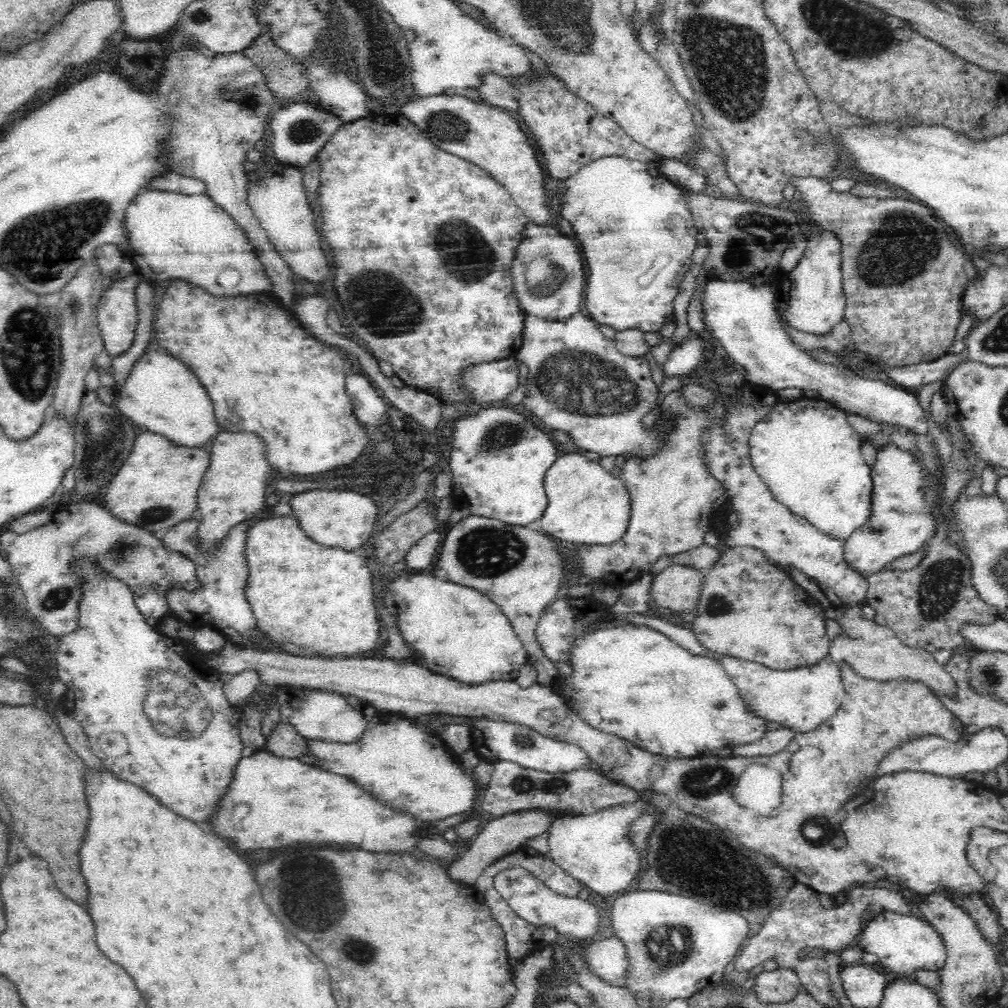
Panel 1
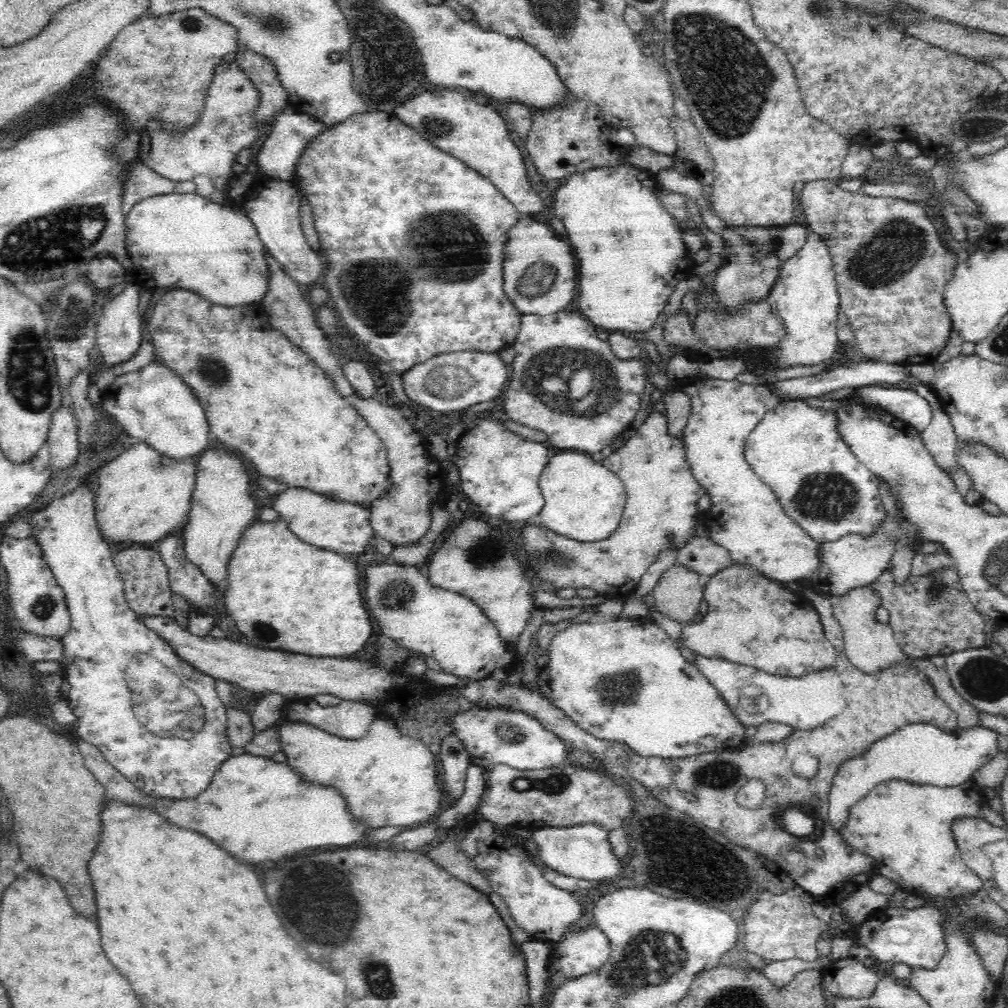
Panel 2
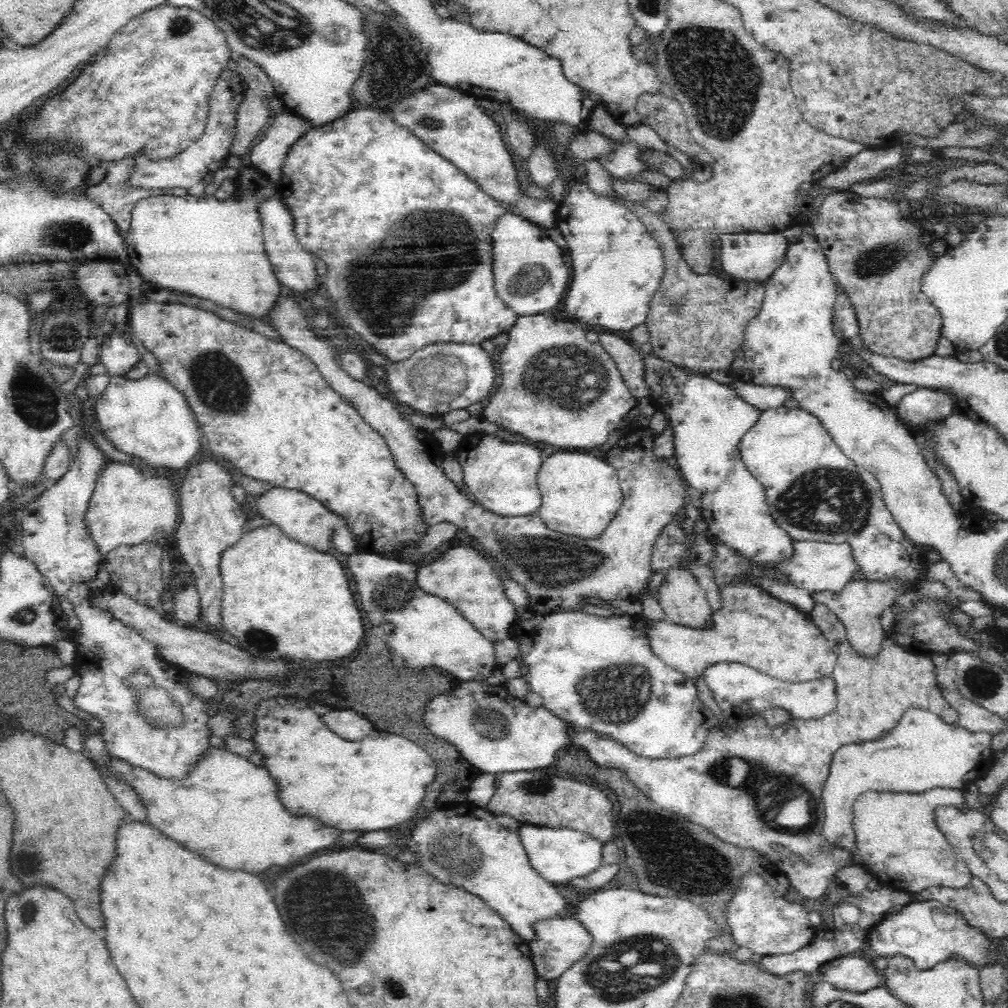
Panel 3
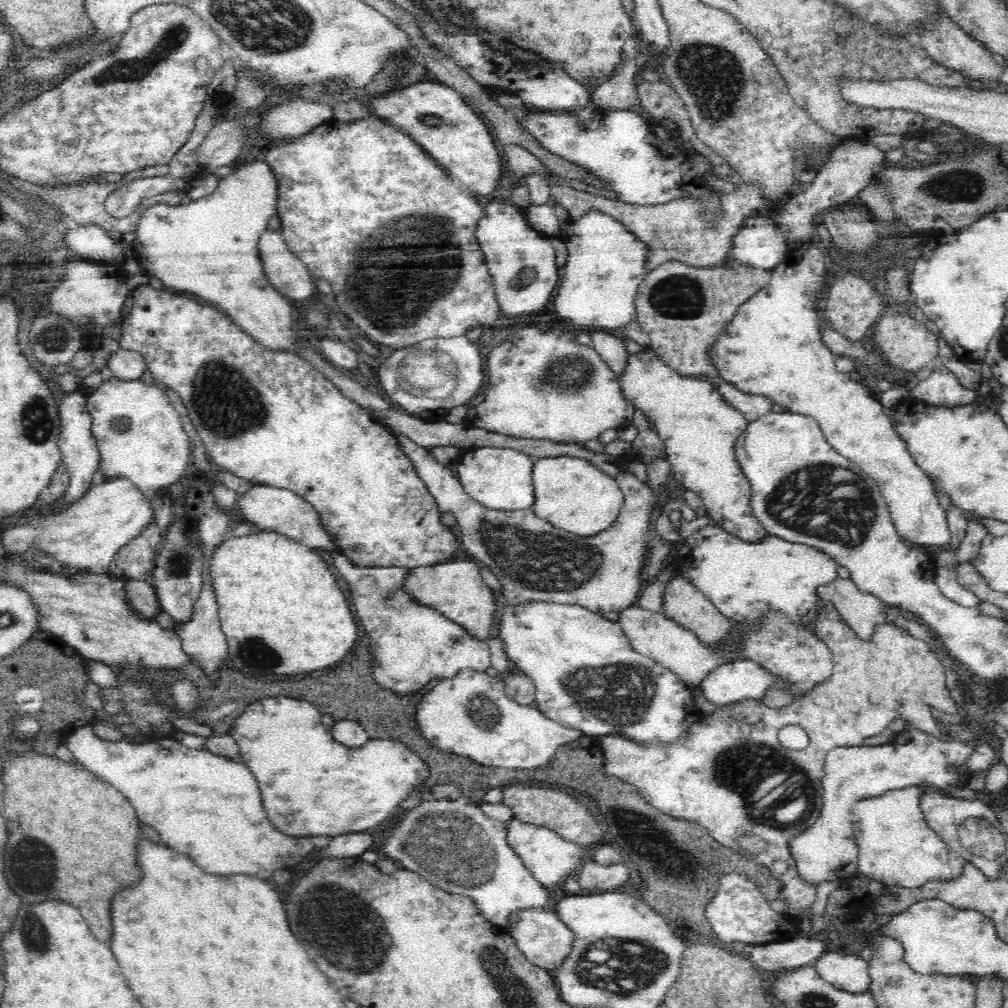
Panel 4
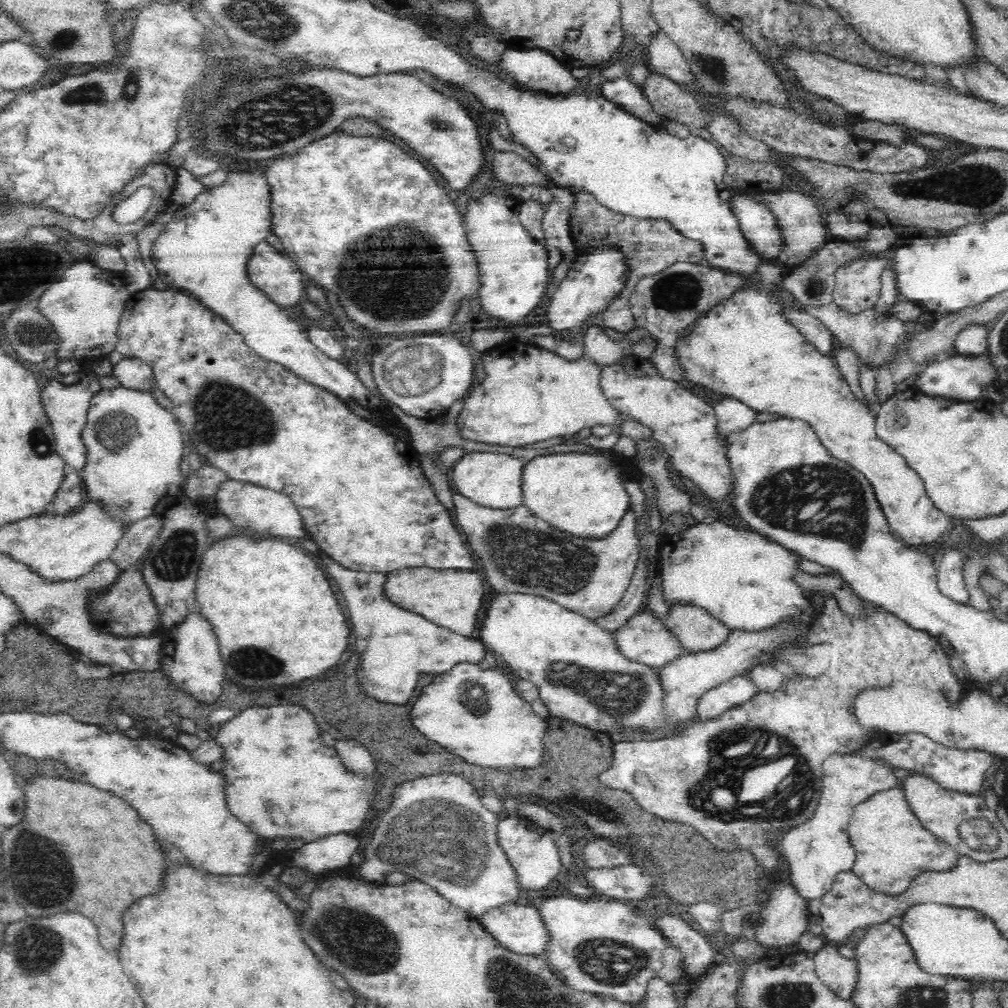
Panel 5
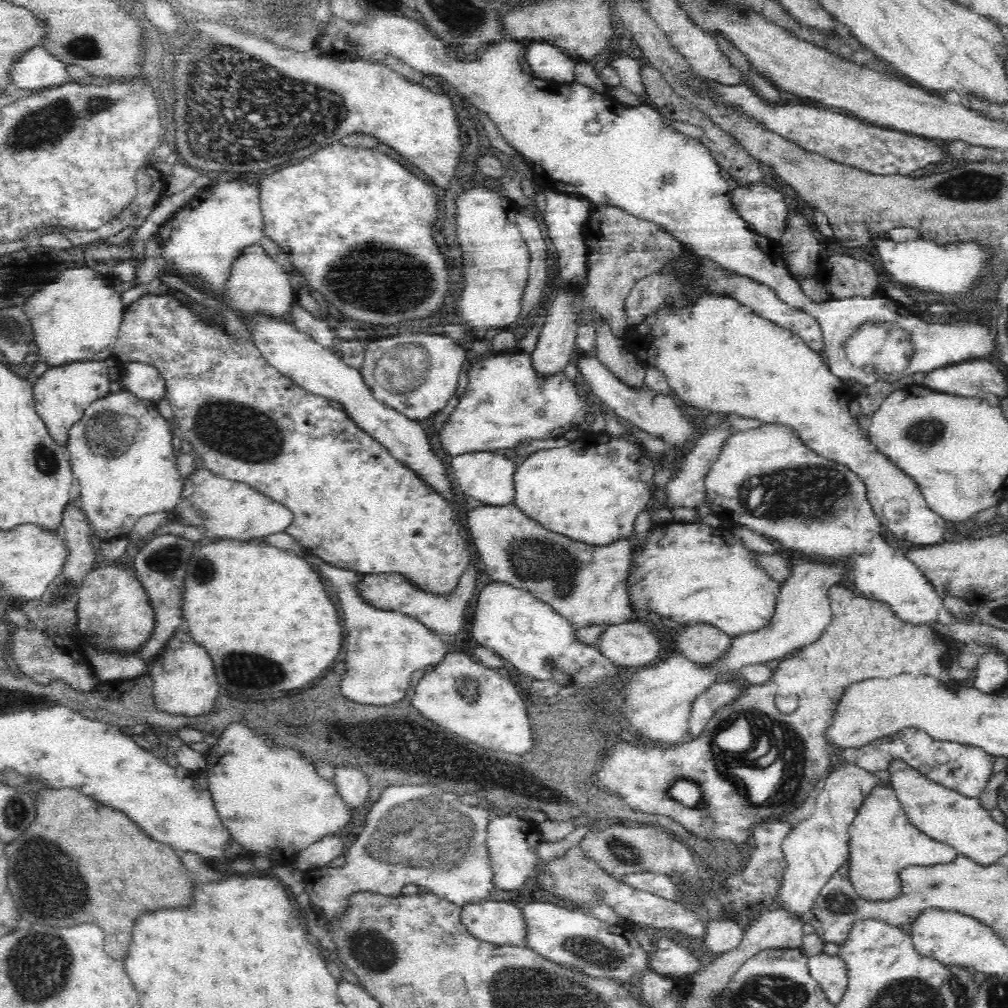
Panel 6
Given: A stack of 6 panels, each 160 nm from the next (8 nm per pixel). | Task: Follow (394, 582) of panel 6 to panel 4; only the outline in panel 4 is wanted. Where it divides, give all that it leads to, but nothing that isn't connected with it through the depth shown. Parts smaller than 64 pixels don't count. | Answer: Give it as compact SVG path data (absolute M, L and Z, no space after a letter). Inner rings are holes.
M466 556L409 569L408 576L404 578L404 591L416 601L440 611L453 623L460 624L473 637L486 641L496 616L496 601L478 566L477 561Z

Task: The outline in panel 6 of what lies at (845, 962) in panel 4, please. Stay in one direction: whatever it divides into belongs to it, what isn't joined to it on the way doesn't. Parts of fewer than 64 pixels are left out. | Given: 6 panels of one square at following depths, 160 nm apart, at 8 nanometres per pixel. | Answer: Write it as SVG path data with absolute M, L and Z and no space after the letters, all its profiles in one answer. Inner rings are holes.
M823 951L808 958L812 977L824 989L830 1003L837 1005L848 988L848 969L841 957L830 956Z

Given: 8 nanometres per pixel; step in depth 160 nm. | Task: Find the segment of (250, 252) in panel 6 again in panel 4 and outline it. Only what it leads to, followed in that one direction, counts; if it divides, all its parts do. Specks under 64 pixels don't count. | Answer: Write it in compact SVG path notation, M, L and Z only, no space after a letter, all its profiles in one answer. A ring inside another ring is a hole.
M281 230L263 232L259 257L268 281L288 300L306 300L316 292L313 276L300 257L291 252Z

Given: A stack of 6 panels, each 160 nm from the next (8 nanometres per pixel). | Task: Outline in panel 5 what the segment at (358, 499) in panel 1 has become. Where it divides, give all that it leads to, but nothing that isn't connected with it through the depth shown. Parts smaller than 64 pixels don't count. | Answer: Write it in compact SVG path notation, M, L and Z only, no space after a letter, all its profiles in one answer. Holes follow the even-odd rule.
M229 479L220 486L220 490L214 494L214 497L217 501L218 512L234 523L236 533L247 530L248 533L256 536L280 537L283 540L300 538L302 541L310 542L298 507L288 495L282 492Z

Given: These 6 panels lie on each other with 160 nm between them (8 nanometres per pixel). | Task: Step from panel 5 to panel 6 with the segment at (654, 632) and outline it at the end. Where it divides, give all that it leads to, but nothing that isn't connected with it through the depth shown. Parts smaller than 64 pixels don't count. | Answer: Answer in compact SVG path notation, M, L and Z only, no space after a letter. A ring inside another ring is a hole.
M638 620L608 625L600 636L598 647L602 655L630 671L654 662L662 652L658 633L654 634L651 625L646 626Z

